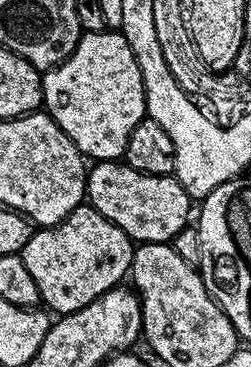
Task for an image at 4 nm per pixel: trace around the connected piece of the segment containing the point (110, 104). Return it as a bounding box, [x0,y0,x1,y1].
[42,32,147,163]

